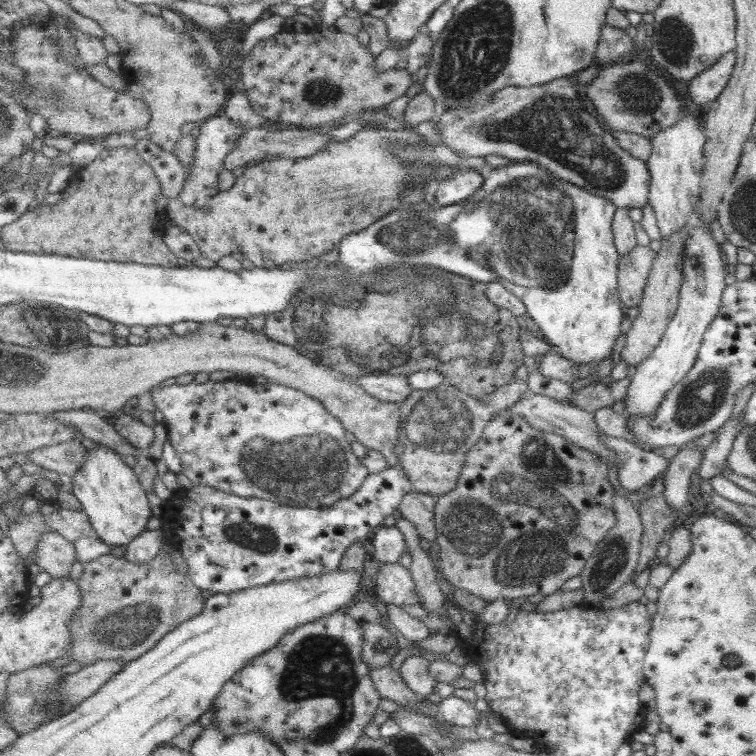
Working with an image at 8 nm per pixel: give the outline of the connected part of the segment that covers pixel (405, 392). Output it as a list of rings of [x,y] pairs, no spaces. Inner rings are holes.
[[[371,372],[356,378],[369,394],[385,402],[401,404],[414,391],[409,377],[391,372]]]

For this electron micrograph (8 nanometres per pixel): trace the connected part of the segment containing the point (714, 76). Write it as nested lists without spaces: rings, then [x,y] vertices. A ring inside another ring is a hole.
[[[732,51],[722,54],[712,65],[709,65],[703,72],[696,74],[686,84],[686,94],[691,99],[692,104],[706,107],[718,94],[729,80],[735,55]]]

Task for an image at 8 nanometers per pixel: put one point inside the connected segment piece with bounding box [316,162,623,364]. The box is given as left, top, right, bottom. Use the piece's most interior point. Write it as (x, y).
(550, 243)

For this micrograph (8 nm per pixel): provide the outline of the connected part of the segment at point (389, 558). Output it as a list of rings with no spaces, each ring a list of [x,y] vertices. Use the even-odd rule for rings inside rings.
[[[381,525],[372,533],[371,549],[380,563],[398,563],[405,548],[408,548],[405,535],[395,525]]]

